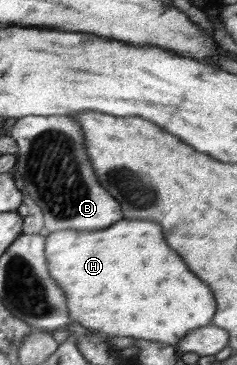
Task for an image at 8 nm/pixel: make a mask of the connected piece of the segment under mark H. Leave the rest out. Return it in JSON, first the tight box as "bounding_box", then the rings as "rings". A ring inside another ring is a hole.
{"bounding_box":[44,220,216,345],"rings":[[[120,220],[110,228],[96,232],[62,230],[50,232],[45,238],[44,255],[50,277],[66,293],[66,307],[74,321],[87,329],[112,326],[114,336],[134,336],[176,345],[186,332],[210,324],[216,314],[216,300],[212,290],[200,282],[186,266],[186,262],[168,248],[162,226],[152,220]]]}

